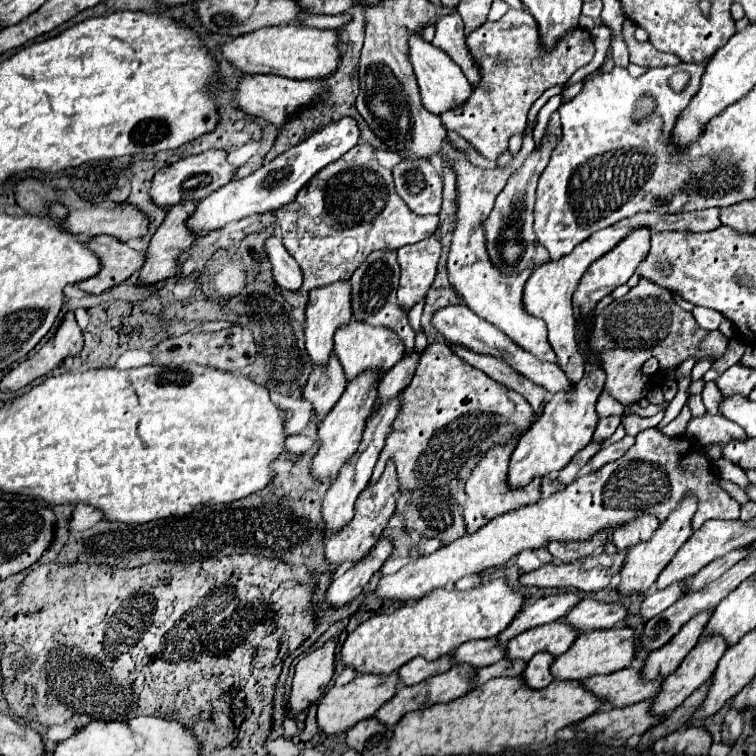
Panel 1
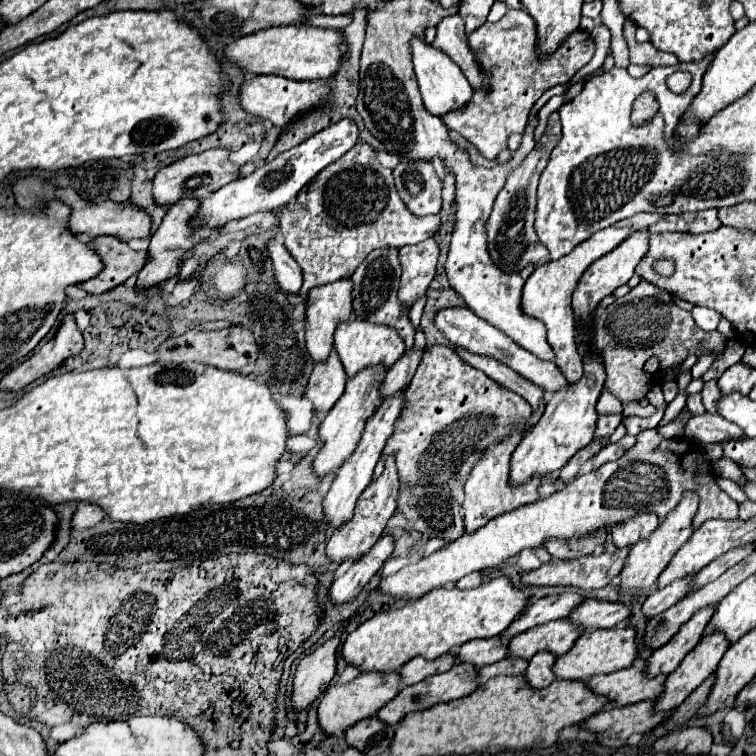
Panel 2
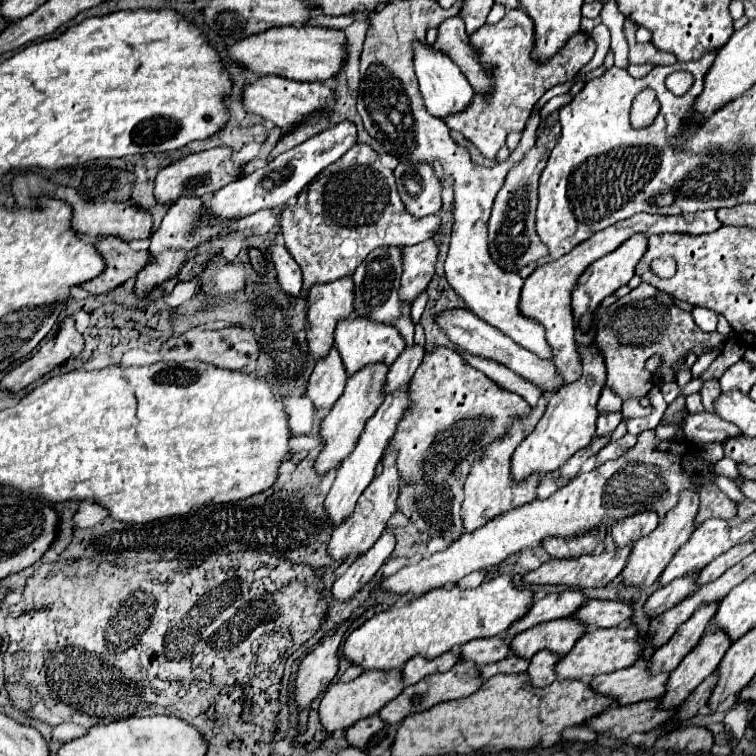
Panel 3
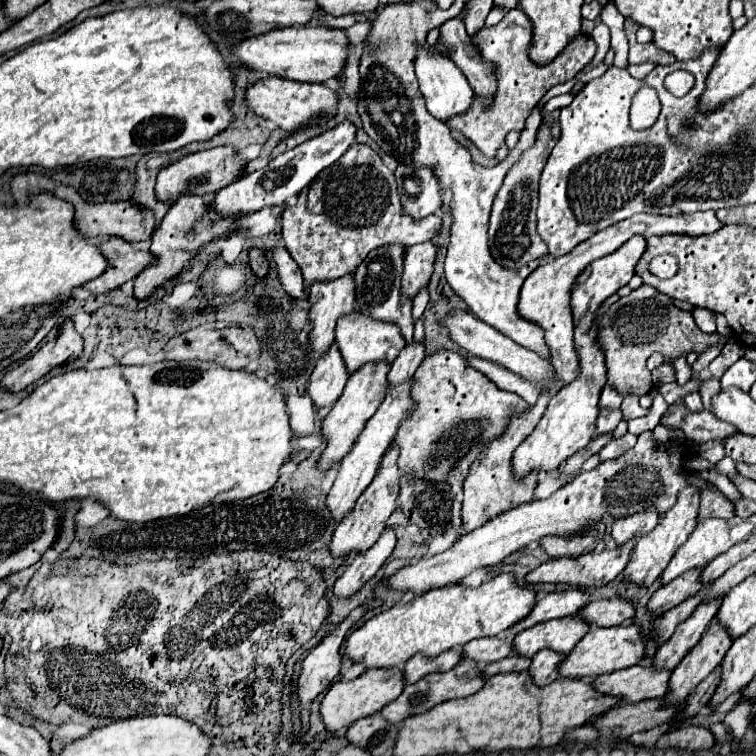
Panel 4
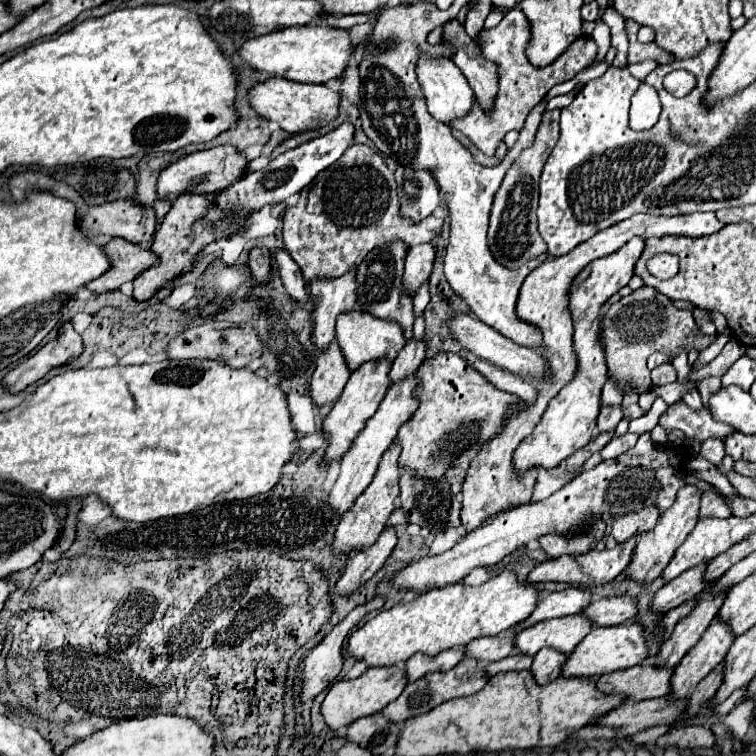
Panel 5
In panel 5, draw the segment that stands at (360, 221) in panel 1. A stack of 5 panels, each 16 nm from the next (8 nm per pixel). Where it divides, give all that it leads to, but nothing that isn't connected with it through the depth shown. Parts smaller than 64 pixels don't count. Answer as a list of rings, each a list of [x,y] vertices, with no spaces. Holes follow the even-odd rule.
[[[352,144],[352,148],[348,148],[346,152],[344,152],[344,156],[340,158],[340,162],[336,164],[336,166],[332,166],[332,168],[328,168],[328,170],[324,170],[322,174],[320,174],[320,178],[310,186],[310,188],[304,188],[302,192],[300,192],[300,200],[298,200],[298,204],[296,206],[290,206],[290,208],[286,208],[286,212],[284,212],[284,244],[286,244],[286,250],[288,250],[288,254],[294,258],[294,262],[302,268],[302,272],[304,272],[304,278],[306,278],[306,284],[310,284],[310,280],[312,278],[316,278],[316,276],[324,276],[324,278],[336,278],[336,276],[342,276],[344,272],[348,272],[348,270],[352,270],[352,268],[356,268],[358,264],[360,264],[360,260],[364,260],[364,256],[372,250],[372,248],[376,248],[376,246],[380,246],[380,244],[384,244],[384,242],[392,242],[392,240],[404,240],[404,242],[408,242],[408,244],[424,244],[424,242],[430,242],[430,240],[434,240],[436,236],[440,236],[440,232],[442,232],[442,226],[444,226],[444,218],[440,216],[440,214],[430,214],[426,220],[422,220],[420,224],[412,224],[410,220],[404,220],[404,218],[400,218],[400,208],[398,208],[398,194],[396,194],[396,182],[394,182],[394,174],[388,170],[388,166],[384,164],[384,160],[382,160],[382,156],[376,152],[376,150],[372,150],[370,146],[364,146],[364,144]]]

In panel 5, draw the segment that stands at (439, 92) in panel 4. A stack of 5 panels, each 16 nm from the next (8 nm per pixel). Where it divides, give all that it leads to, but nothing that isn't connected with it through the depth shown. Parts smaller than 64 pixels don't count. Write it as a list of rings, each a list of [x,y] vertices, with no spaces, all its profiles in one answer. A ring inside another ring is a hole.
[[[420,56],[418,80],[422,84],[422,90],[424,90],[424,96],[426,96],[426,102],[428,102],[428,112],[438,122],[442,122],[446,126],[456,118],[468,116],[468,112],[472,110],[472,106],[476,102],[474,92],[468,86],[468,80],[464,80],[464,74],[450,60],[430,60],[428,56]]]

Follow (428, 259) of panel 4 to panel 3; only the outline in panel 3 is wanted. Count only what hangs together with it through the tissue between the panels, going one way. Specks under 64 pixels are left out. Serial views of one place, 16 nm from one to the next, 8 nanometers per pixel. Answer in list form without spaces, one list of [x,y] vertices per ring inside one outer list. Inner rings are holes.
[[[426,240],[416,246],[406,246],[402,250],[404,274],[400,286],[400,300],[412,302],[416,298],[416,292],[428,288],[434,276],[436,256],[438,256],[438,246],[434,240]]]

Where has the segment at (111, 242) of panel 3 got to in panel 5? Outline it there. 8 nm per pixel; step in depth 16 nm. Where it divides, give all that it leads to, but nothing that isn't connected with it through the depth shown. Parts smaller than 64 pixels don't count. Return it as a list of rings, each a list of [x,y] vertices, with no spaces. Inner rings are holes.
[[[112,238],[112,242],[104,246],[104,252],[108,254],[112,266],[104,276],[96,278],[92,284],[86,284],[86,288],[94,294],[118,290],[124,282],[138,278],[144,270],[160,262],[160,258],[150,248],[138,248],[122,238]]]

